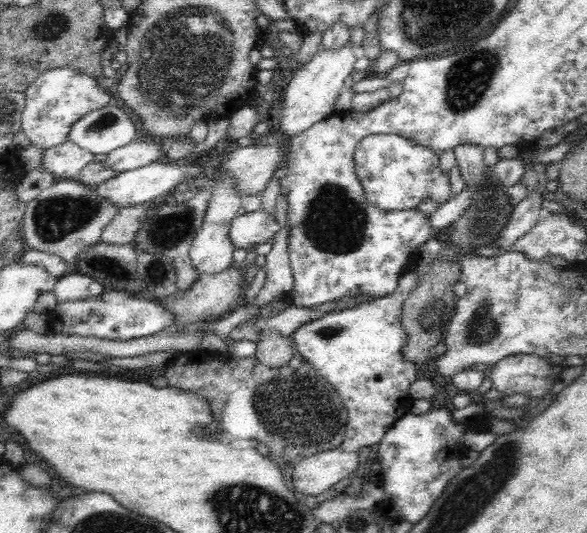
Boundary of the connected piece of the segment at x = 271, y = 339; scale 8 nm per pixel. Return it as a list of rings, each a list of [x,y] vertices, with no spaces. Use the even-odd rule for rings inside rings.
[[[262,332],[258,336],[255,358],[270,368],[288,365],[293,355],[297,355],[293,341],[277,332]]]

